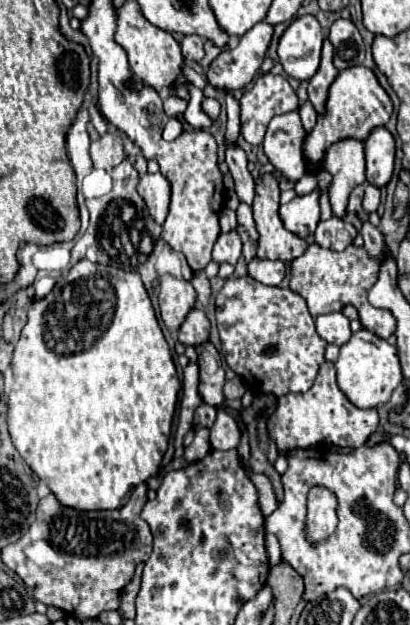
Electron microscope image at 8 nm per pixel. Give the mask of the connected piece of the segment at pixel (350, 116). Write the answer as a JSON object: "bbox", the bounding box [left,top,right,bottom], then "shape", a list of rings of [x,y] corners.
{"bbox":[303,65,393,171],"shape":[[[363,65],[349,67],[339,71],[337,79],[329,87],[329,95],[325,101],[325,113],[317,115],[317,123],[311,133],[303,139],[303,159],[307,163],[307,171],[319,171],[325,159],[327,149],[343,139],[359,139],[365,141],[375,127],[387,125],[393,113],[393,103],[385,89],[379,85],[375,73]]]}

